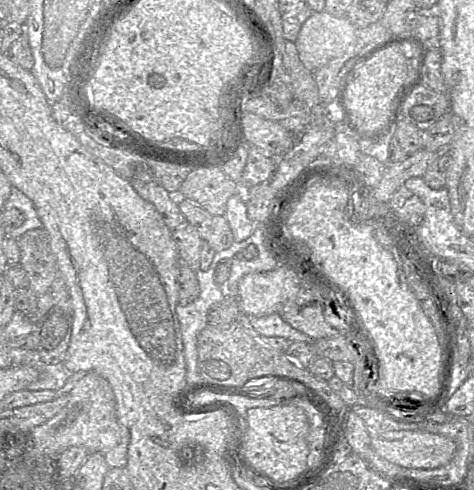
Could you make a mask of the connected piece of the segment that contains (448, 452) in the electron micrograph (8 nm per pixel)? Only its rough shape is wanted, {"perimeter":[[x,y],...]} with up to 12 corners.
{"perimeter":[[424,430],[388,431],[372,449],[408,469],[448,464],[450,438]]}

